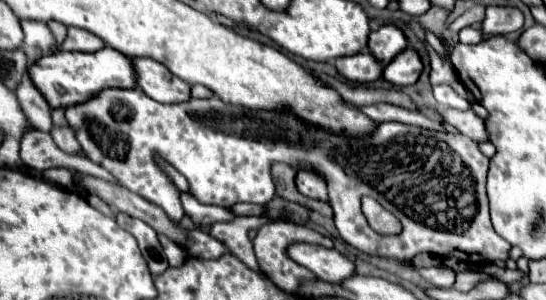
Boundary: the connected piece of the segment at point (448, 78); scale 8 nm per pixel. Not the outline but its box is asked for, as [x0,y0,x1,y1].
[427,47,475,103]

